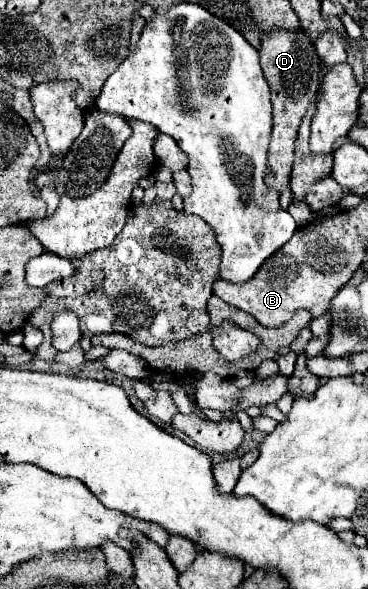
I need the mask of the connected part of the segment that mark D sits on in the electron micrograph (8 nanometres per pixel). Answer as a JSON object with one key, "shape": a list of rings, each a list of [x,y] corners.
{"shape":[[[275,30],[267,36],[263,36],[261,40],[261,68],[265,72],[265,80],[271,86],[271,102],[273,102],[273,134],[271,134],[271,146],[269,146],[269,168],[267,168],[267,186],[281,192],[283,188],[289,188],[289,176],[293,170],[293,144],[297,138],[297,130],[301,126],[301,120],[313,100],[313,96],[319,90],[319,70],[321,70],[321,62],[315,54],[315,46],[309,44],[309,38],[303,32],[289,32],[289,30]]]}

